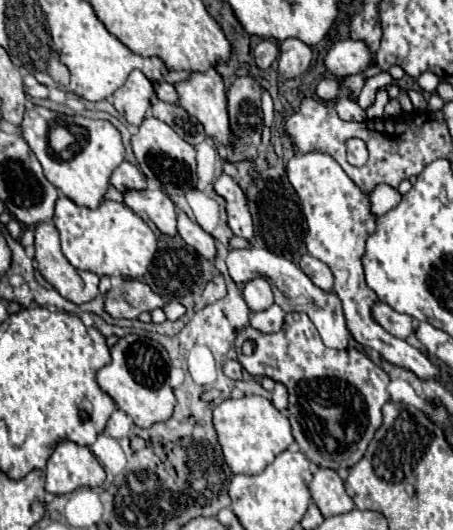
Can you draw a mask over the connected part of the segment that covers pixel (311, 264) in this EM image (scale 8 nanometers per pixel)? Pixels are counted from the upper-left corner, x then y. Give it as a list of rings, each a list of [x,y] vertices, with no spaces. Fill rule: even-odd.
[[[302,255],[300,259],[300,269],[312,279],[314,285],[318,285],[320,289],[324,291],[330,291],[332,289],[332,283],[334,283],[334,277],[332,277],[332,271],[328,265],[324,265],[322,261],[310,257],[310,255]]]

